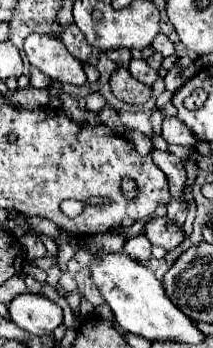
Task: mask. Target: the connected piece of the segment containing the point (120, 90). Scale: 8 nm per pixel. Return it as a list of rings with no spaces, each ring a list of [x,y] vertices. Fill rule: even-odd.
[[[123,67],[113,73],[111,91],[119,101],[127,105],[143,105],[151,97],[151,87],[133,79],[133,75]]]

